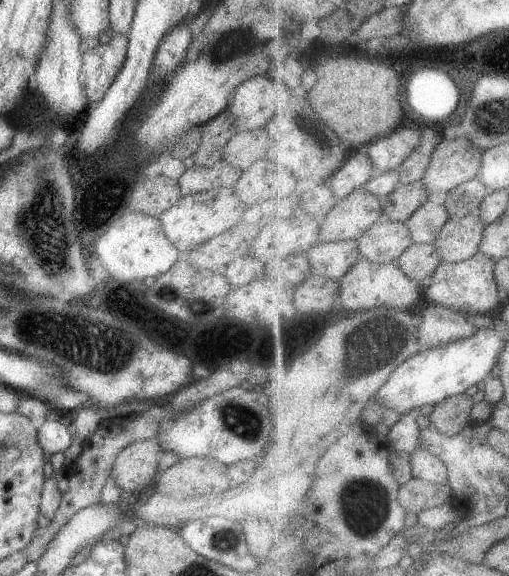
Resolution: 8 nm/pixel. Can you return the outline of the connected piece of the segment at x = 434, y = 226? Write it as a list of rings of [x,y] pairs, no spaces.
[[[426,203],[408,223],[414,231],[414,239],[421,244],[436,244],[445,225],[450,221],[450,211],[446,205],[440,203]]]

